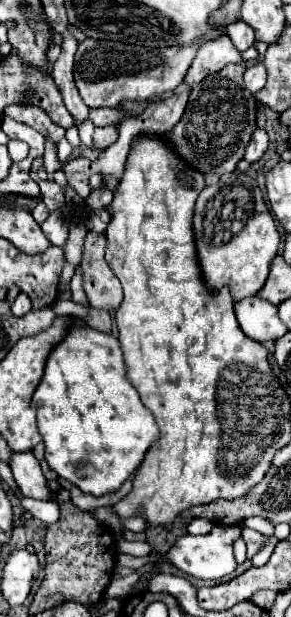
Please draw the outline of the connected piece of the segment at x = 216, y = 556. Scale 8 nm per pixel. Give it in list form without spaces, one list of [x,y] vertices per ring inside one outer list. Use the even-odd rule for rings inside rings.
[[[215,525],[207,535],[183,535],[175,541],[175,545],[167,551],[167,559],[181,569],[183,573],[189,573],[199,579],[221,579],[237,567],[237,561],[233,557],[233,539],[241,535],[241,527],[221,527]]]

